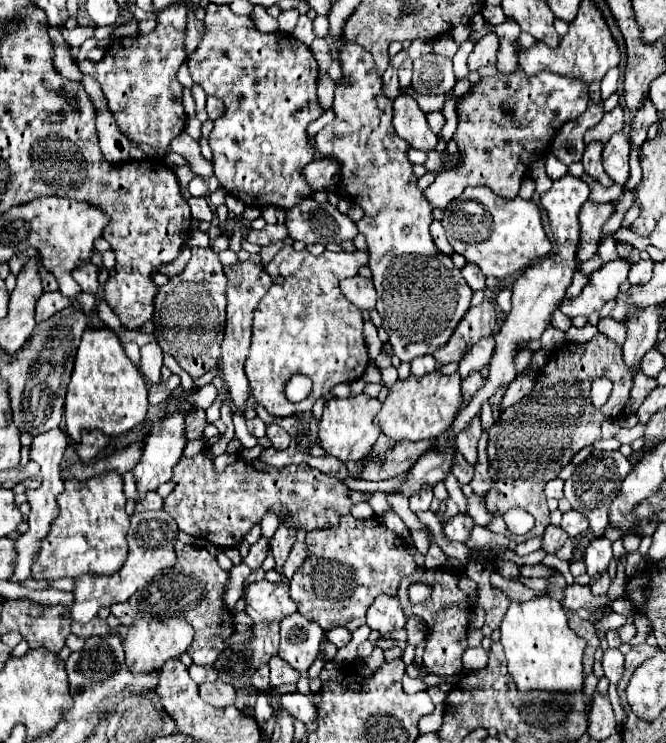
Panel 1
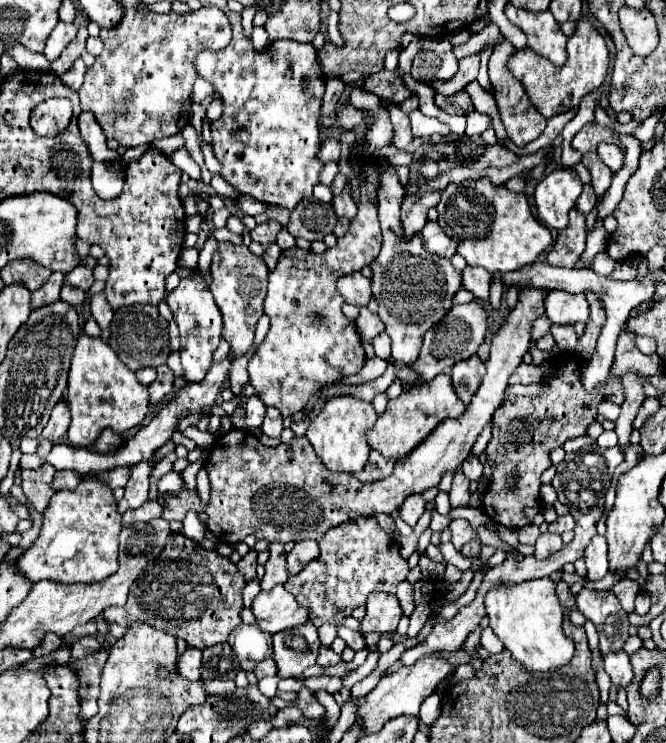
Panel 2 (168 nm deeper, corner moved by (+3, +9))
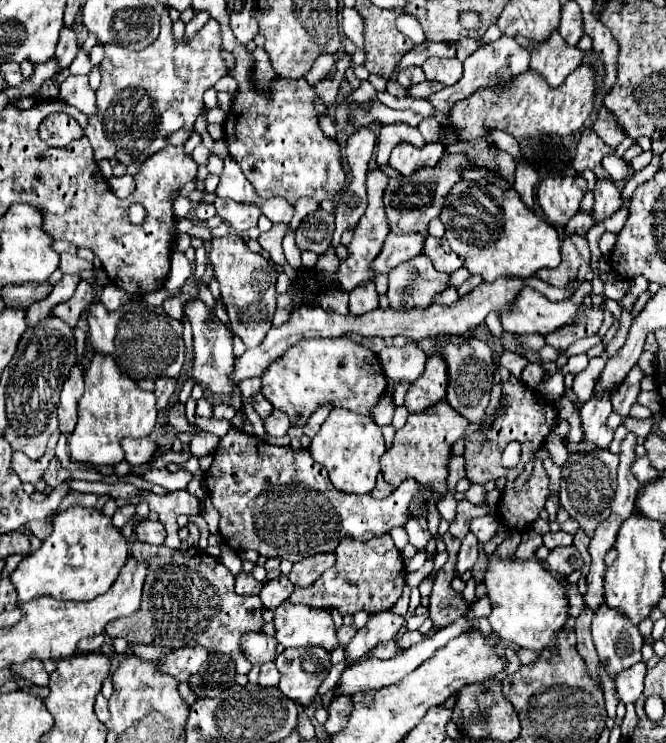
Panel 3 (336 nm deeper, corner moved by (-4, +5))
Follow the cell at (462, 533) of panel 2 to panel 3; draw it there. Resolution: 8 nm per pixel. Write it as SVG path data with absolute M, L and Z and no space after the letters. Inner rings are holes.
M468 532L468 536L460 544L460 552L458 552L458 560L456 560L456 572L464 574L466 570L470 570L478 558L478 552L480 552L480 542L472 532Z

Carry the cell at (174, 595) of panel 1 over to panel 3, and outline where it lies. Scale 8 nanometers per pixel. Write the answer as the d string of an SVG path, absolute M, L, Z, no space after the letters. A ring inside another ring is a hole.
M136 540L132 544L132 554L150 564L142 604L132 616L108 622L106 634L110 638L126 638L128 644L156 644L170 648L206 646L210 652L230 654L236 660L236 672L248 674L252 664L240 650L240 636L250 630L262 632L264 620L260 614L260 598L236 594L236 576L202 548L170 550L166 546L148 546Z

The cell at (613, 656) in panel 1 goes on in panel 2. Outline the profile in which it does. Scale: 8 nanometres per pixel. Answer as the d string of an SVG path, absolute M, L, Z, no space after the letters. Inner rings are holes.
M617 652L617 654L607 654L603 656L605 660L605 670L611 676L613 686L619 688L627 688L633 680L633 670L631 670L631 662L629 662L629 654L627 652Z

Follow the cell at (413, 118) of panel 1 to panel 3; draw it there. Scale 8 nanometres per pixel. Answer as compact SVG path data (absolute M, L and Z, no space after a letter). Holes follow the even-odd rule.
M400 142L390 156L390 166L396 168L402 176L412 174L416 166L434 166L444 152L444 144L428 142L424 146L414 146L410 142Z

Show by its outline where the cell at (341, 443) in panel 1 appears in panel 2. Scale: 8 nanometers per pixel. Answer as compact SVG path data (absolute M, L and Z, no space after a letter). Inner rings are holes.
M349 396L333 398L323 406L319 416L309 424L305 436L309 438L311 446L315 448L325 468L329 468L331 472L357 474L367 464L369 452L371 452L367 444L367 430L373 426L375 420L377 420L377 414L371 402L363 402Z

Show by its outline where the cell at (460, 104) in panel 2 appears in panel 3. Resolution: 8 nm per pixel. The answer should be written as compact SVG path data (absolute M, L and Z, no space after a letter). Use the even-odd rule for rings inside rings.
M590 62L580 64L558 88L552 88L540 72L528 70L518 74L504 86L478 88L464 102L456 102L450 110L450 124L456 128L460 140L474 140L478 136L486 138L486 128L500 128L512 134L516 140L534 138L544 132L554 132L558 136L568 136L580 130L594 108L596 96L596 70Z

